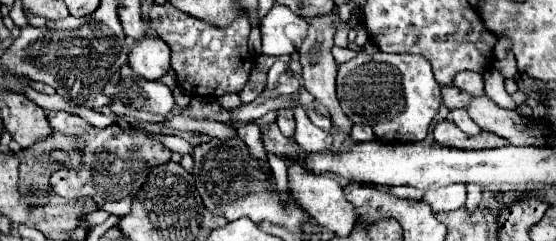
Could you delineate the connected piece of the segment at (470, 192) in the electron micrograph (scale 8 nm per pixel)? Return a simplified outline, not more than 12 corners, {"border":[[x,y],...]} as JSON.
{"border":[[474,184],[466,188],[466,208],[476,210],[482,198]]}

